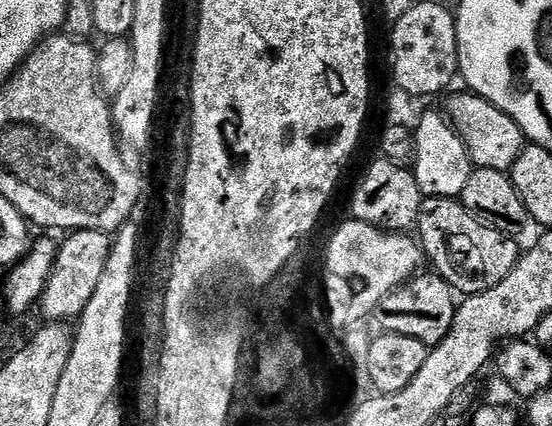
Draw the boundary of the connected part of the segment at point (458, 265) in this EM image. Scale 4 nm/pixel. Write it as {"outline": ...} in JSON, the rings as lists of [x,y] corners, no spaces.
{"outline":[[[431,195],[423,198],[419,206],[416,238],[428,263],[430,259],[431,265],[434,266],[431,268],[441,275],[455,292],[462,291],[463,296],[479,295],[489,287],[494,287],[504,277],[508,277],[508,273],[512,273],[520,258],[517,238],[483,223],[454,197],[445,199],[439,195]]]}

